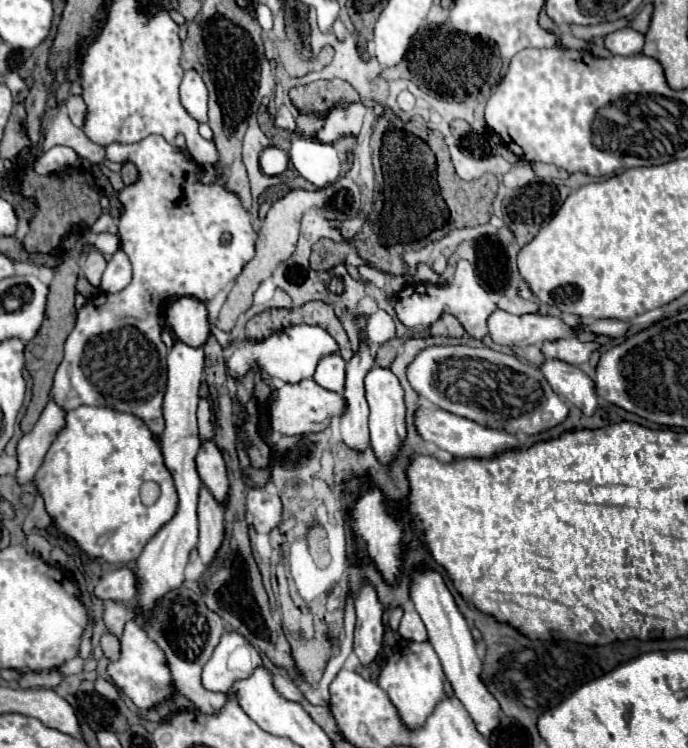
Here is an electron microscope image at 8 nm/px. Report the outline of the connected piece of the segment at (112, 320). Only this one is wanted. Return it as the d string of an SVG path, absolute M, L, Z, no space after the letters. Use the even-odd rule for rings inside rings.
M148 136L136 144L112 142L106 148L106 158L114 160L116 156L120 156L120 162L134 162L138 168L138 180L118 190L118 200L122 204L118 220L120 246L132 262L134 276L122 292L100 292L78 310L76 326L66 340L64 360L56 370L50 396L62 410L72 410L80 404L100 404L104 408L134 414L142 418L156 436L160 436L164 430L162 398L166 390L168 356L168 348L162 342L160 332L164 328L166 306L174 298L186 294L210 302L216 298L218 292L228 290L254 256L256 232L252 228L252 214L242 204L240 196L236 196L236 192L228 190L218 182L204 184L200 180L200 166L194 162L194 158L176 148L172 142L164 140L162 136ZM222 234L230 234L228 244L220 242Z

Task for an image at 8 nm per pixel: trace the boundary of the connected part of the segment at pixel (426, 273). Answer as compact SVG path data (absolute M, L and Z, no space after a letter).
M422 262L416 266L414 278L416 278L416 282L424 282L424 284L438 284L440 282L440 274L432 266L422 264Z

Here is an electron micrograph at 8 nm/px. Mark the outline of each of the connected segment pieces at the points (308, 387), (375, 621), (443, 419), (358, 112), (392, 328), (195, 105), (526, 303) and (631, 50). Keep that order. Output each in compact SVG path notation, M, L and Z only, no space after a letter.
M302 380L298 384L284 384L282 388L272 390L268 398L268 420L270 430L294 436L294 434L308 434L308 432L320 432L330 424L330 418L334 414L342 414L344 410L344 398L342 394L330 392L322 386L318 386L314 380Z
M364 584L360 596L356 598L356 632L354 632L354 652L360 658L362 666L370 668L376 660L382 640L384 640L384 624L382 624L382 606L376 598L376 592Z
M420 404L416 408L416 414L414 414L414 426L416 426L416 432L418 436L424 440L424 442L432 442L436 444L440 450L446 450L450 454L454 454L456 458L468 458L468 456L476 456L476 458L492 458L496 452L500 450L510 450L510 448L516 448L520 446L518 440L504 432L504 430L492 430L492 428L486 428L478 422L472 422L468 418L462 418L462 416L456 416L456 414L450 414L450 412L444 412L432 404Z
M362 102L350 104L346 110L338 110L338 108L330 110L324 128L318 132L318 140L338 140L340 136L348 136L348 134L358 136L364 112L366 108Z
M378 310L368 318L368 338L372 342L388 342L394 336L396 336L396 324L386 310Z
M194 70L184 72L182 84L180 84L180 100L182 100L182 106L186 108L186 112L200 124L208 122L206 98L208 98L208 94L206 94L206 86L204 86L202 78Z
M508 286L504 294L498 298L497 307L515 315L540 313L539 306L534 299L518 298L515 289L511 286Z
M622 28L622 30L610 32L604 38L604 48L610 50L612 54L620 54L620 56L640 54L642 46L644 46L644 36L632 28Z

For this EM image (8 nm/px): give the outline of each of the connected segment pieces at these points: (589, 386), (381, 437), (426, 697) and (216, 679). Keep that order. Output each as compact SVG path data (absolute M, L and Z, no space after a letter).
M552 358L544 360L540 370L558 396L568 400L576 408L580 408L584 414L588 416L594 414L598 396L594 392L592 378L588 378L576 366L566 364L562 360L552 360Z
M374 366L366 374L364 388L366 388L368 406L370 406L370 444L380 462L390 462L394 452L398 450L398 446L404 442L404 436L406 436L404 390L402 390L398 378L388 368L380 368L380 366Z
M400 642L394 654L386 658L382 674L378 678L378 686L388 694L394 708L398 710L400 720L408 728L422 728L426 724L426 718L432 714L438 700L444 696L442 682L444 682L444 672L430 642L424 644Z
M230 630L222 636L212 658L202 672L202 684L210 692L228 692L236 678L246 678L262 664L256 648L252 648L244 636Z

